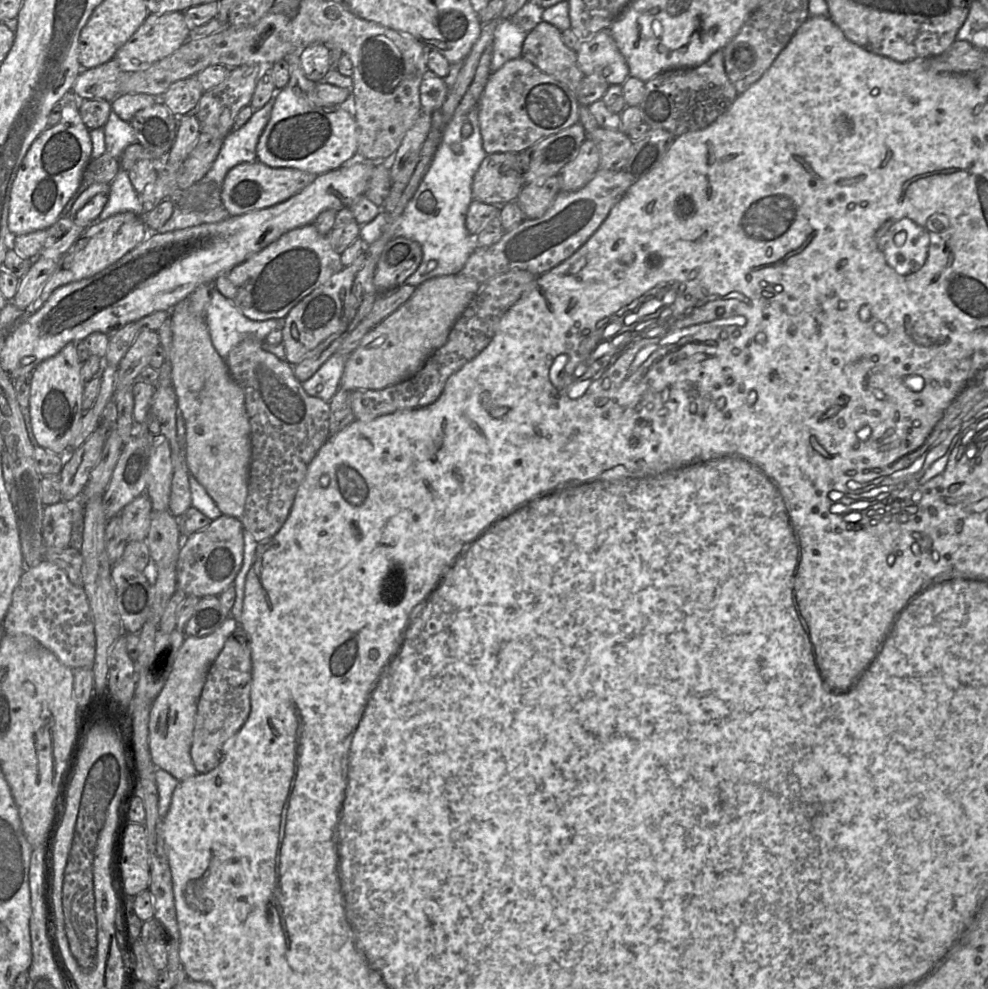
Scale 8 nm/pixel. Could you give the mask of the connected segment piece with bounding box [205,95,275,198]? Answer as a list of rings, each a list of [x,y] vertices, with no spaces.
[[[275,95],[261,109],[255,110],[250,119],[239,129],[233,129],[223,140],[223,144],[212,167],[205,175],[205,180],[210,180],[219,188],[221,198],[221,187],[227,173],[236,165],[241,163],[252,163],[257,160],[256,147],[260,135],[268,123],[274,105]]]

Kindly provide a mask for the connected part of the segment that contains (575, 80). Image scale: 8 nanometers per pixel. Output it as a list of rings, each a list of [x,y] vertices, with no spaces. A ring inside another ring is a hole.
[[[540,20],[527,33],[521,55],[542,72],[564,83],[576,96],[584,75],[578,66],[576,52],[563,43],[558,28]]]

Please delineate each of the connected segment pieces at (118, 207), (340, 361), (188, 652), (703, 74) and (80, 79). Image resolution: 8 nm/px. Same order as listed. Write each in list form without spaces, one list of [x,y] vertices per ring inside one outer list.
[[[120,169],[110,183],[109,200],[100,213],[98,220],[105,220],[122,212],[133,212],[145,221],[146,212],[141,195],[133,187],[128,171]]]
[[[335,353],[308,380],[302,382],[305,392],[330,402],[340,388],[340,380],[349,355]]]
[[[229,615],[213,633],[204,637],[185,637],[164,687],[152,702],[148,724],[152,763],[157,769],[167,771],[178,781],[183,781],[198,773],[190,750],[199,698],[210,666],[237,626],[238,621]]]
[[[718,50],[700,66],[669,69],[645,82],[644,94],[638,107],[642,122],[678,137],[709,126],[732,105],[737,96],[725,72],[723,50]]]
[[[111,59],[107,63],[97,66],[95,68],[83,69],[76,78],[71,91],[77,97],[77,99],[106,100],[108,102],[112,102],[117,96],[120,95],[119,85],[120,85],[120,75],[122,73],[130,73],[130,72],[122,72],[118,62],[115,59]]]

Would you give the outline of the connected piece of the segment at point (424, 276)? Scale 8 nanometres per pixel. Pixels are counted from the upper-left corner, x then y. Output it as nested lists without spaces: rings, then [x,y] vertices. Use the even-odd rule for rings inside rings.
[[[473,107],[467,115],[453,116],[443,132],[441,143],[426,174],[406,205],[396,230],[396,237],[418,242],[423,252],[421,264],[406,279],[406,284],[417,287],[435,277],[460,273],[464,267],[476,247],[475,239],[465,225],[469,205],[474,199],[472,184],[486,155],[482,146],[477,107]],[[466,121],[472,124],[473,131],[469,137],[463,138],[461,129]],[[454,143],[461,145],[460,153],[452,151]]]

